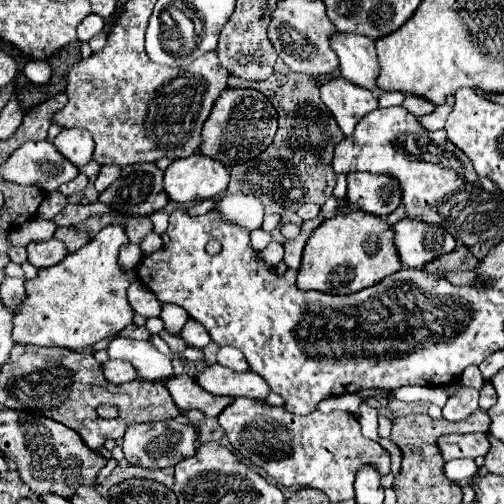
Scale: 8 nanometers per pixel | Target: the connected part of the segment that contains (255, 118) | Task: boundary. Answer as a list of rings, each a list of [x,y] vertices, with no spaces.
[[[225,89],[215,101],[207,123],[203,125],[199,151],[221,161],[225,167],[233,167],[261,155],[271,145],[275,131],[277,111],[263,93],[255,89]]]

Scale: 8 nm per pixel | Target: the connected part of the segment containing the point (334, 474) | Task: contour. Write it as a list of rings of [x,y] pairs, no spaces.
[[[235,399],[219,417],[219,425],[229,437],[231,447],[245,457],[253,467],[263,469],[271,479],[275,479],[283,487],[299,485],[299,487],[315,487],[321,489],[331,501],[347,501],[353,499],[353,481],[361,465],[371,463],[379,469],[381,475],[389,473],[389,455],[377,441],[363,437],[361,427],[353,413],[333,411],[329,415],[321,411],[313,411],[311,415],[297,417],[287,413],[283,407],[271,407],[265,401],[257,399]]]

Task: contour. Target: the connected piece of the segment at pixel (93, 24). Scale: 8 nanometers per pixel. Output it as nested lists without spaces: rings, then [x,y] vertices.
[[[95,13],[89,15],[77,28],[78,40],[81,42],[89,42],[93,36],[103,30],[104,25],[104,19],[101,19],[99,15],[95,15]]]

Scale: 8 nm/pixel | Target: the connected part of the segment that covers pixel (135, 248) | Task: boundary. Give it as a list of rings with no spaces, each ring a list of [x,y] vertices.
[[[127,243],[127,245],[123,245],[121,251],[119,251],[119,265],[121,265],[125,271],[131,271],[131,269],[135,269],[135,265],[139,263],[141,257],[143,257],[143,251],[139,249],[139,245]]]

